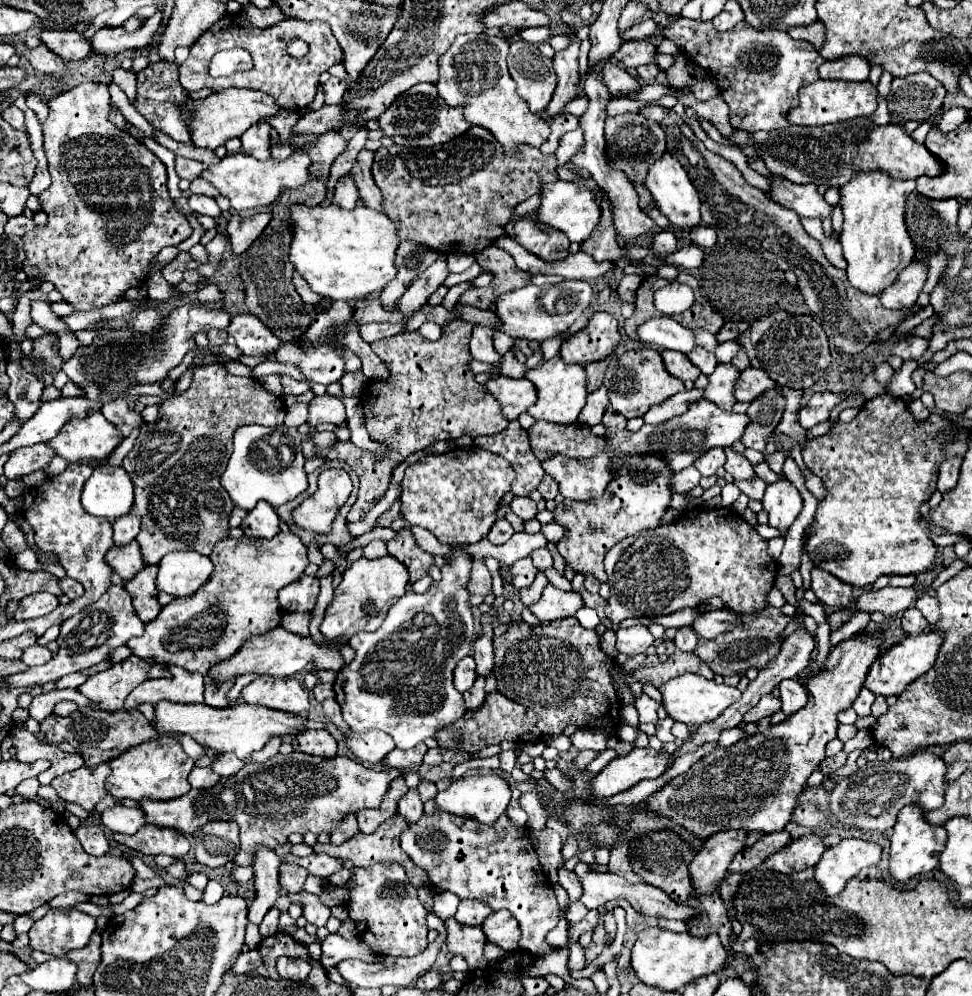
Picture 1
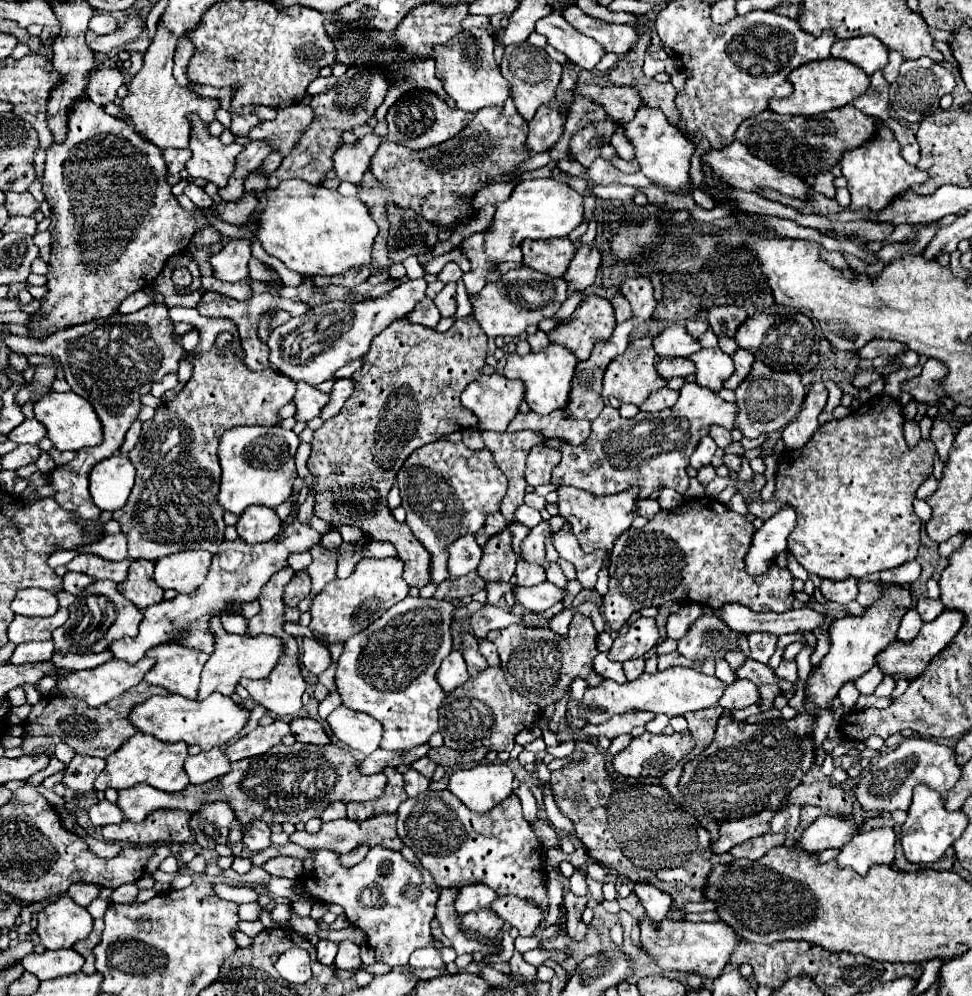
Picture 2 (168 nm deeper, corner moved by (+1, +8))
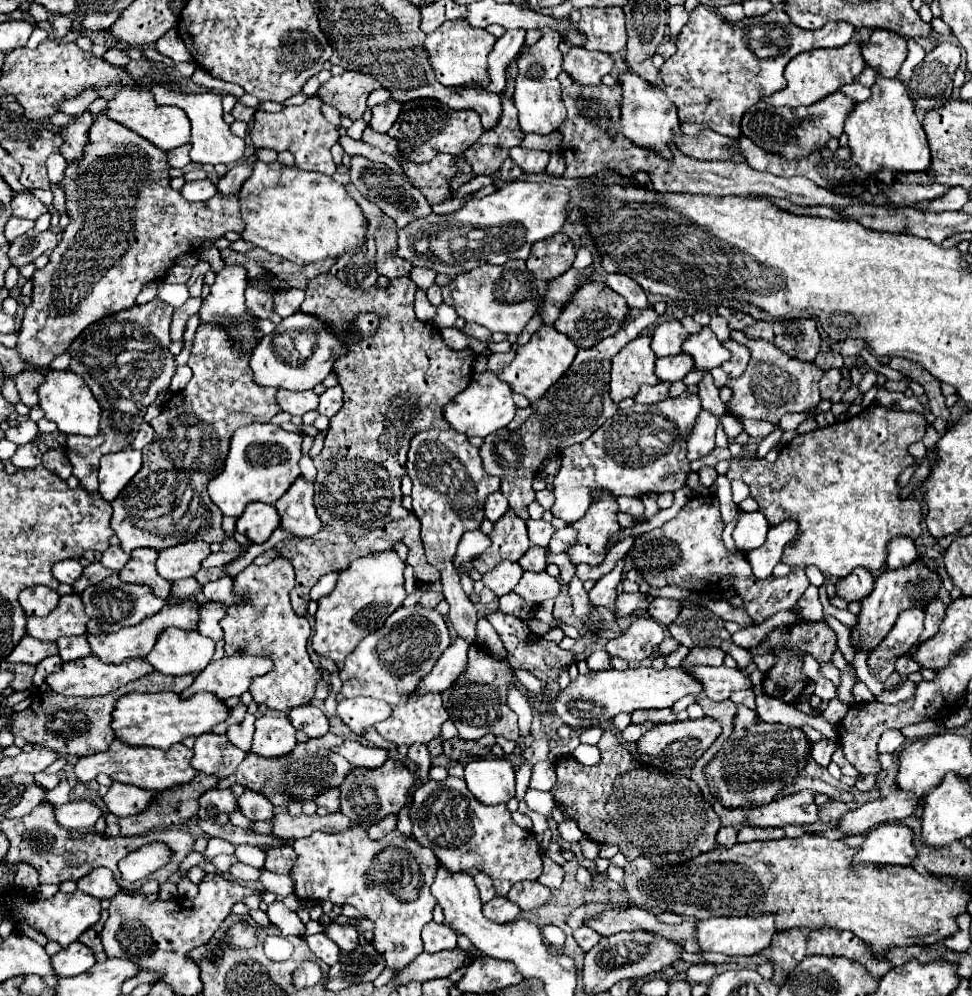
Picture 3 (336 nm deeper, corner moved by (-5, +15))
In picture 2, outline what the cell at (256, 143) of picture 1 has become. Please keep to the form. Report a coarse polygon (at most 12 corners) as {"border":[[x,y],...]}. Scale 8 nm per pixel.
{"border":[[233,114],[231,130],[237,138],[245,138],[259,118],[255,114]]}

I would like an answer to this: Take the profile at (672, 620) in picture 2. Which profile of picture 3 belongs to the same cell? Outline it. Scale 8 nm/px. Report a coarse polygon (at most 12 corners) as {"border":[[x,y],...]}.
{"border":[[653,599],[647,613],[663,627],[679,617],[681,603]]}

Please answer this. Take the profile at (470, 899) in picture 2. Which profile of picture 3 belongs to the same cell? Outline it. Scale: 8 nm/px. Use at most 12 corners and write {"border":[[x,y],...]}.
{"border":[[485,873],[475,875],[483,903],[495,897],[493,883]]}

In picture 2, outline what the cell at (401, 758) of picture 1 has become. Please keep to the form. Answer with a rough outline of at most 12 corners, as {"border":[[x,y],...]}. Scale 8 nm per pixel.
{"border":[[429,746],[407,752],[377,748],[357,764],[369,776],[387,766],[411,766],[427,756]]}

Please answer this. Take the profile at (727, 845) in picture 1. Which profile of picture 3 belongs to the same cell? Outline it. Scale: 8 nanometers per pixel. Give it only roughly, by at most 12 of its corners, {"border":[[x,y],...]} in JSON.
{"border":[[813,791],[751,807],[745,825],[787,827],[817,821]]}

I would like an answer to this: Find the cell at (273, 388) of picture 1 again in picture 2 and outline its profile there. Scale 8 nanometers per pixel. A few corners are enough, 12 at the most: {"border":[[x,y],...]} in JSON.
{"border":[[297,384],[295,420],[309,422],[327,404],[327,394]]}

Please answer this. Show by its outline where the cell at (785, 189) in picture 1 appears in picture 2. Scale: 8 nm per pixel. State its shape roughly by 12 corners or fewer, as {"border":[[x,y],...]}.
{"border":[[739,140],[707,150],[701,164],[733,188],[809,190],[799,176],[755,158]]}

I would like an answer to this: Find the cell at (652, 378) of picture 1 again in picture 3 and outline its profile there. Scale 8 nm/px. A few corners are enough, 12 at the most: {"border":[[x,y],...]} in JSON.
{"border":[[641,335],[613,359],[611,399],[657,385],[657,355]]}

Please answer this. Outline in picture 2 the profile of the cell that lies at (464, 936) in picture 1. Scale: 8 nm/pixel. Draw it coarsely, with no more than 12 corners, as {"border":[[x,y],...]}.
{"border":[[491,908],[461,916],[465,928],[497,938],[505,922]]}

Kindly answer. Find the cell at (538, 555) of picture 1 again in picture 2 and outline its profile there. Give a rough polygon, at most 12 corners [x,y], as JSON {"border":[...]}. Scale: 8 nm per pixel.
{"border":[[549,564],[547,580],[567,594],[565,574],[557,564]]}

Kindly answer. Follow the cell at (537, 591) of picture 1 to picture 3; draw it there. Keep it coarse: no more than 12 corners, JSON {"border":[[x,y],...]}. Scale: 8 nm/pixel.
{"border":[[529,547],[519,559],[525,571],[545,571],[545,547]]}

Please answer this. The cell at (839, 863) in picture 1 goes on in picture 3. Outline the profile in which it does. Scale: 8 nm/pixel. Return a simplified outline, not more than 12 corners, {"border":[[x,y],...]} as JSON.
{"border":[[901,823],[867,833],[853,863],[911,865],[913,833]]}

